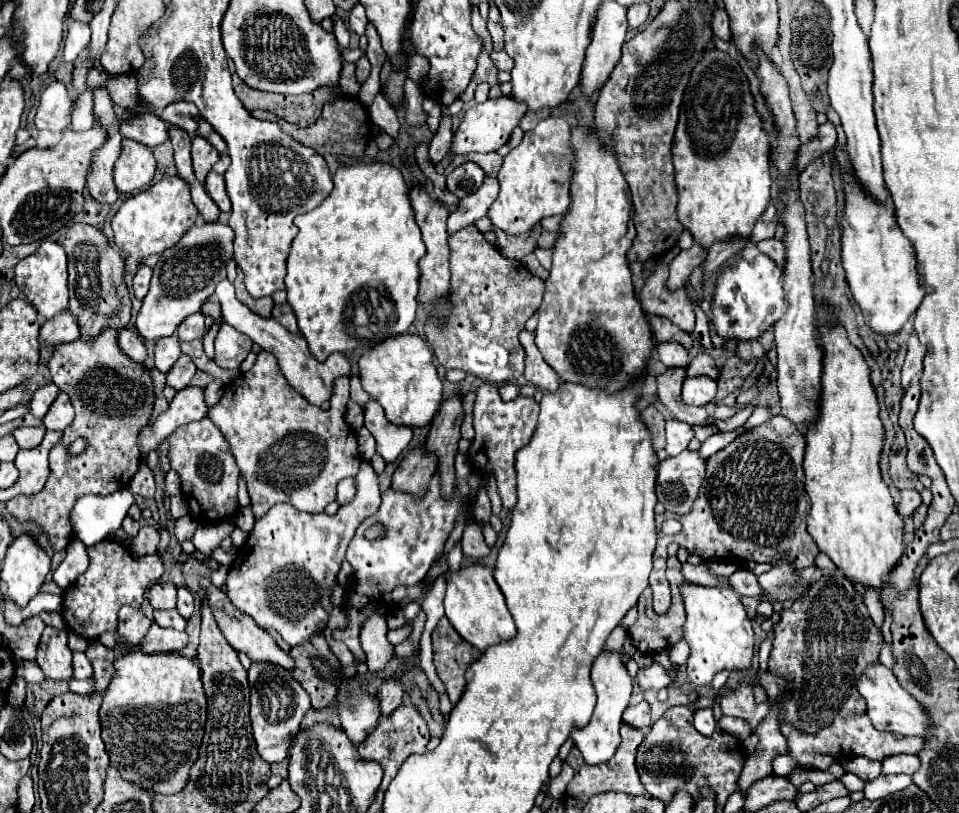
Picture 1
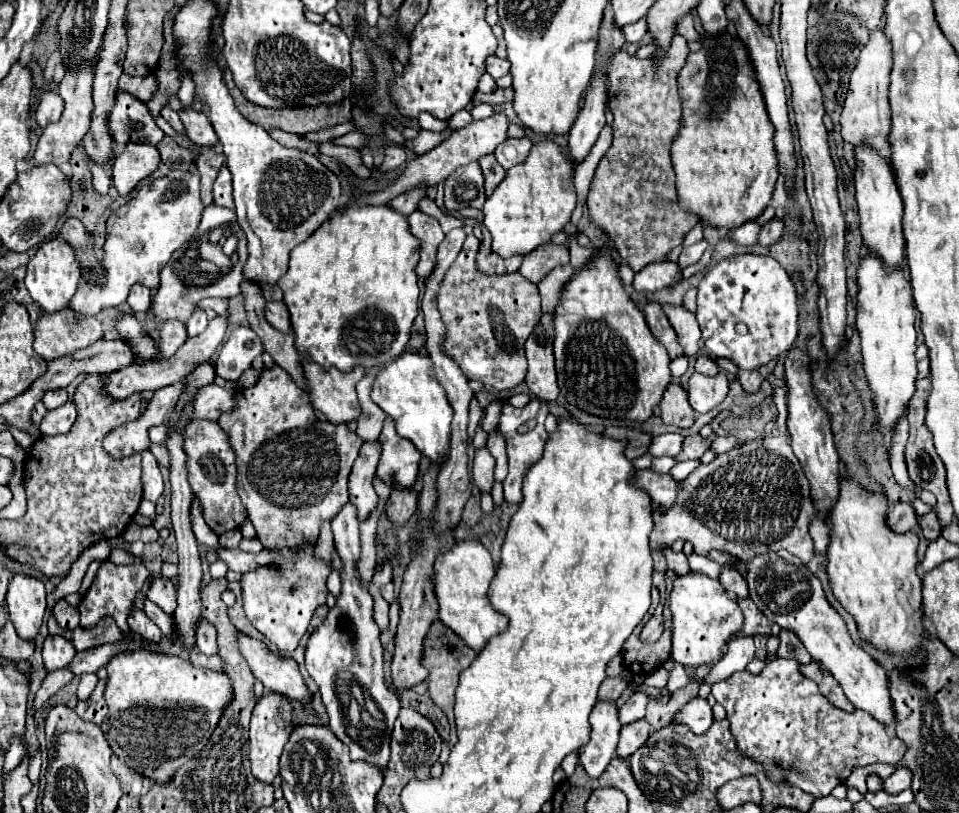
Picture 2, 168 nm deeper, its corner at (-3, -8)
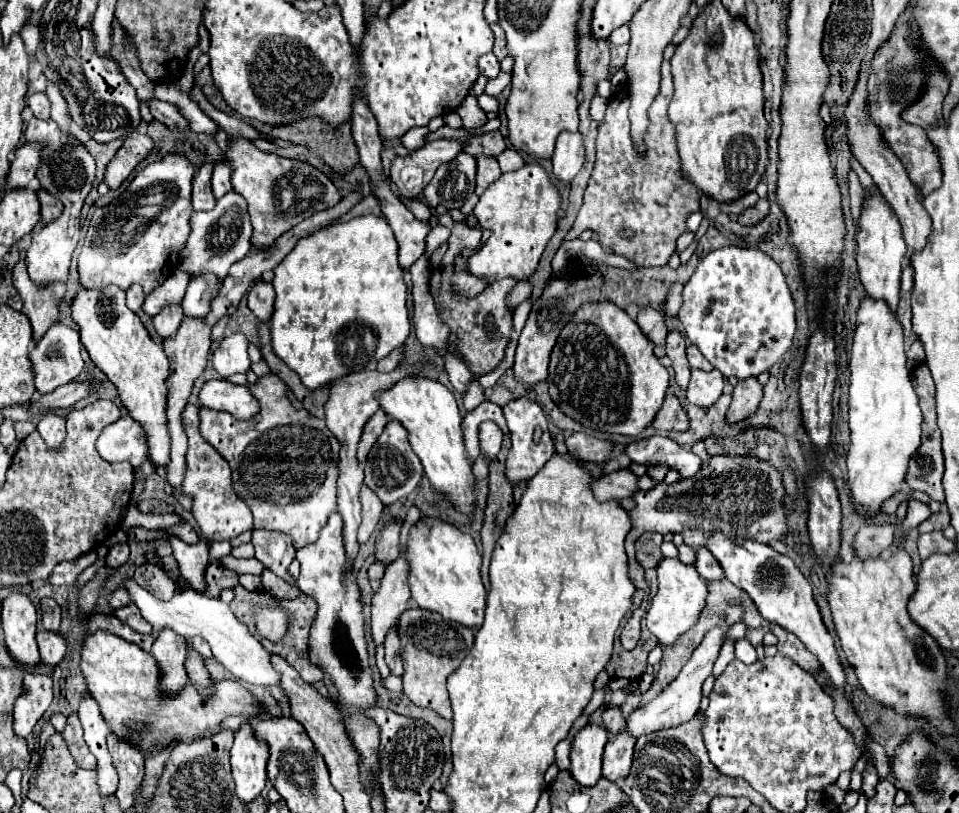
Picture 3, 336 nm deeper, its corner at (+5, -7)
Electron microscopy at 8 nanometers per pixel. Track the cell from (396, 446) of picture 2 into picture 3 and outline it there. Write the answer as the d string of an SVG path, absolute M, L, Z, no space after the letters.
M390 419L386 423L382 435L378 437L376 445L368 453L368 459L364 465L364 483L380 497L380 501L384 505L392 505L394 501L408 497L416 489L416 485L420 483L422 475L424 475L422 463L414 455L414 451L410 449L406 429L396 419Z

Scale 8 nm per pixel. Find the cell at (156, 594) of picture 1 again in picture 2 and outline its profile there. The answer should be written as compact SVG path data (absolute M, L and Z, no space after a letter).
M152 576L150 578L150 588L148 588L148 598L156 602L166 614L174 614L176 610L176 586L170 578L166 576Z

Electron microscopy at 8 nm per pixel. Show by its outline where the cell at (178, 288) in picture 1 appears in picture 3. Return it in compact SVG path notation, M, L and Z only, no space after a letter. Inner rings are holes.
M230 191L226 197L216 201L216 207L212 211L198 211L190 219L190 237L186 245L178 253L178 269L186 271L190 277L200 275L200 273L214 273L216 277L224 279L230 265L246 257L250 249L250 217L246 211L246 201L238 197L238 193ZM226 239L230 239L230 245L226 245Z

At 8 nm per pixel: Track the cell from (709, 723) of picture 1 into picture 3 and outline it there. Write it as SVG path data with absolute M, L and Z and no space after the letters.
M712 629L704 637L704 641L698 645L698 649L690 657L690 661L684 665L684 669L680 671L680 675L654 701L650 701L648 705L642 705L640 709L636 709L636 711L632 711L628 715L628 725L626 725L628 733L632 733L634 737L640 737L640 735L646 735L646 733L652 733L652 731L678 727L682 723L688 723L698 713L700 701L702 701L700 689L702 689L704 679L712 673L712 665L714 665L718 653L720 653L724 633L726 633L726 629Z

